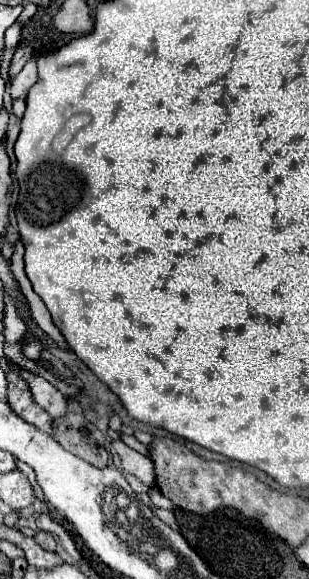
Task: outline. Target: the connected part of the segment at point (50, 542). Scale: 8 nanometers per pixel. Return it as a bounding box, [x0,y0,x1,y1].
[35,532,55,552]

